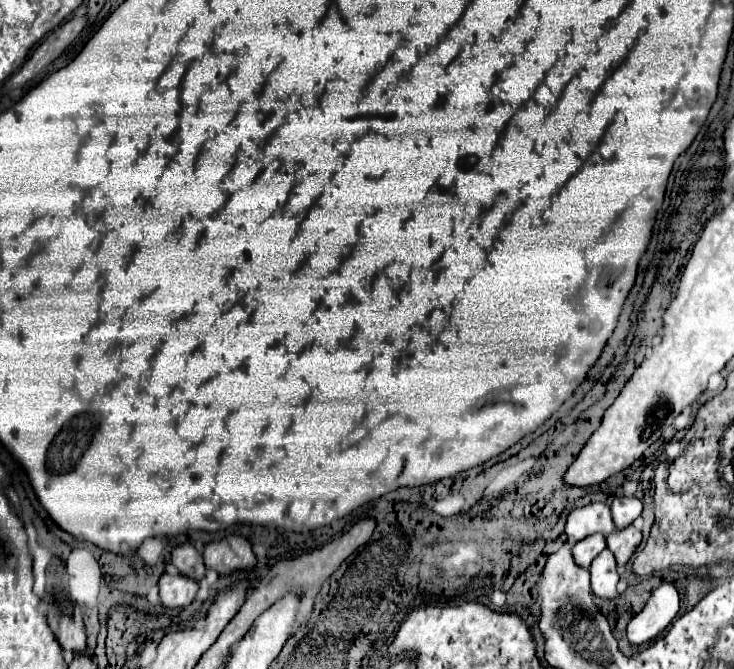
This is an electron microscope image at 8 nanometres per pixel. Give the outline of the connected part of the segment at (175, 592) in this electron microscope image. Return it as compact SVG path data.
M165 573L159 579L159 599L165 609L183 609L189 607L195 599L199 583L183 575Z

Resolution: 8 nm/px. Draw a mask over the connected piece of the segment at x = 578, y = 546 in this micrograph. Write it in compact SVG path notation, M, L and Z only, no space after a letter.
M595 533L595 535L589 535L581 541L577 541L573 545L571 553L573 553L573 559L579 567L589 567L593 557L597 557L603 549L605 549L605 537L601 533Z

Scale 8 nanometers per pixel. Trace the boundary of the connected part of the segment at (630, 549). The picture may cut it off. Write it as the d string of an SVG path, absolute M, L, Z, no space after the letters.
M633 525L625 529L617 529L615 533L607 535L607 547L613 551L619 567L623 567L631 559L639 543L641 543L641 533Z

